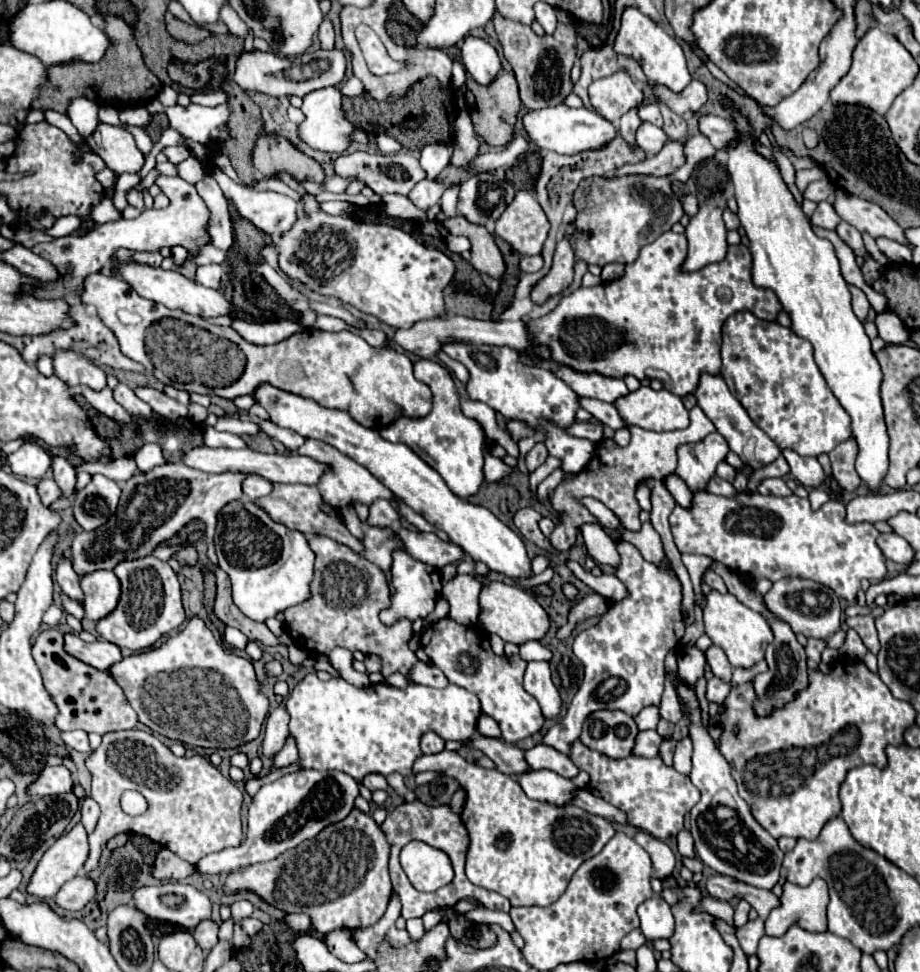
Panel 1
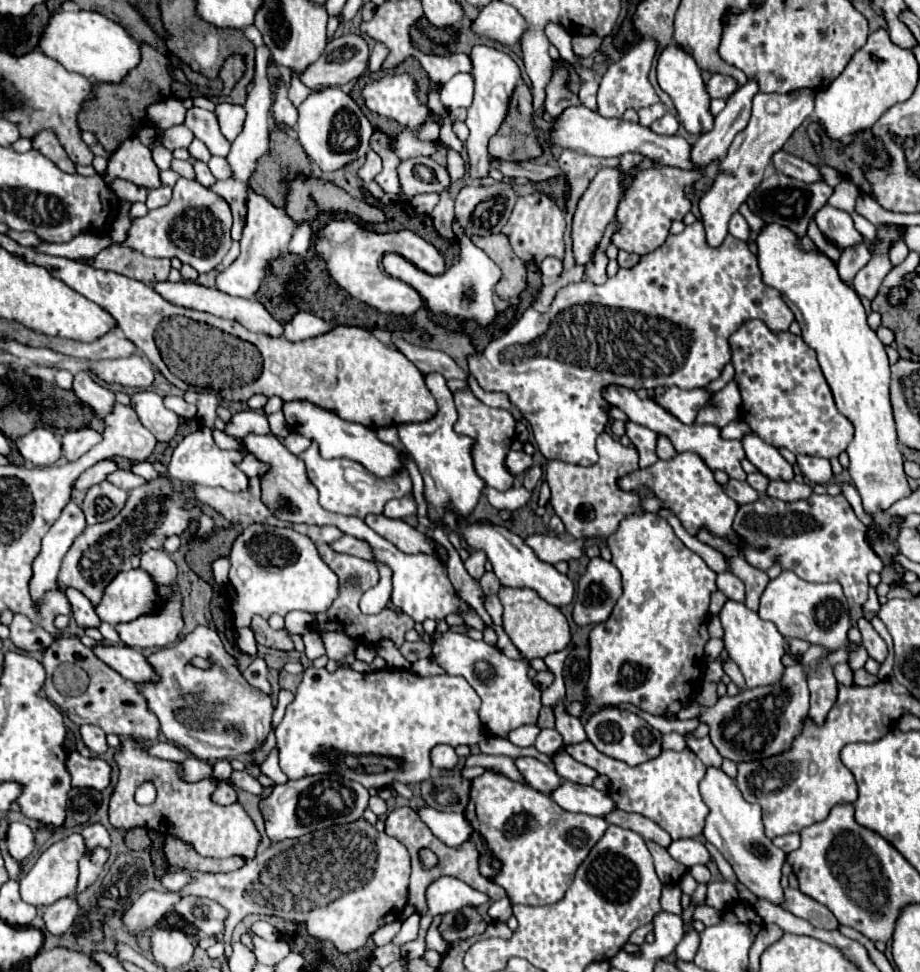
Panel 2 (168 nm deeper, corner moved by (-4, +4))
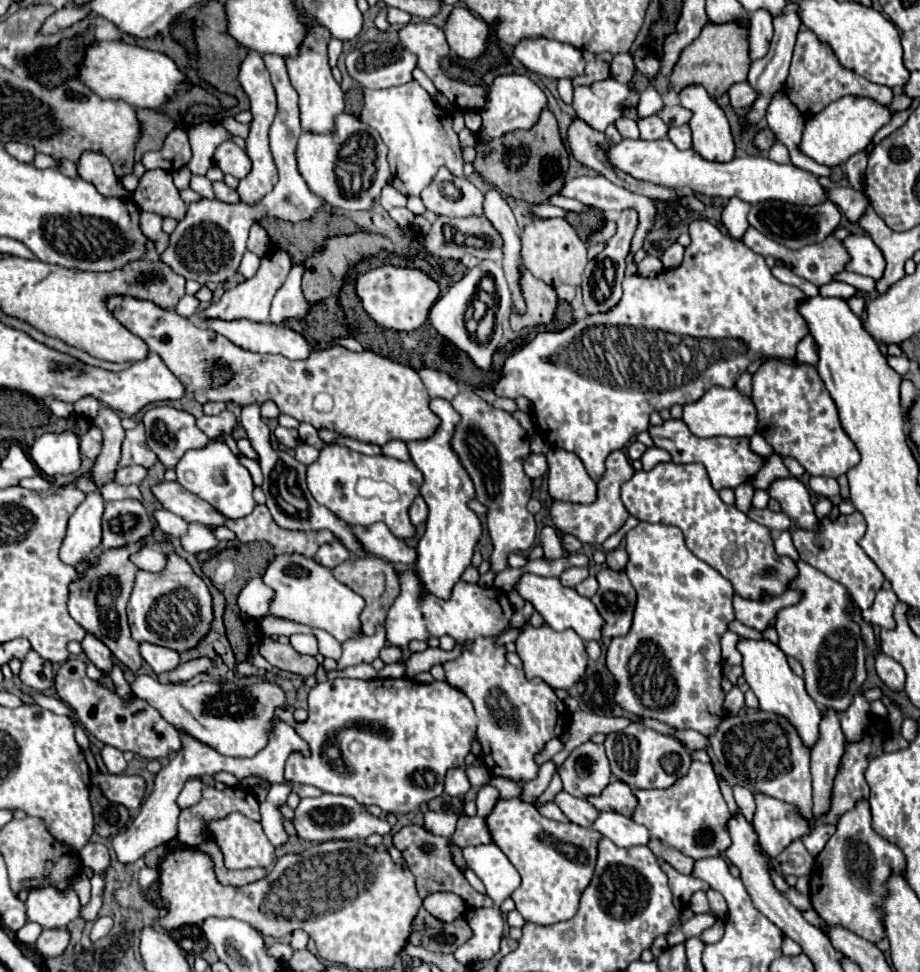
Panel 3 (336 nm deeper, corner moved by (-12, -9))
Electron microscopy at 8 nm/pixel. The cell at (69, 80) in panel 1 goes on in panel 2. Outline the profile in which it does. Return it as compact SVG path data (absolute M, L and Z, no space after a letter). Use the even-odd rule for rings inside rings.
M146 45L146 55L142 55L142 63L120 83L96 83L96 99L94 103L86 103L84 111L78 117L78 123L84 131L90 131L96 135L96 139L102 143L104 149L114 151L120 147L126 139L134 137L134 131L144 125L146 107L150 107L156 101L164 101L170 97L170 85L176 79L172 71L166 69L168 59Z

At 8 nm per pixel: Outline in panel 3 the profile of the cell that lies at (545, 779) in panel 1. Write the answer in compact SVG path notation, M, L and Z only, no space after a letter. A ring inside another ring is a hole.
M598 812L598 818L592 822L592 830L610 838L616 846L628 848L636 844L648 844L652 834L640 824L618 812Z

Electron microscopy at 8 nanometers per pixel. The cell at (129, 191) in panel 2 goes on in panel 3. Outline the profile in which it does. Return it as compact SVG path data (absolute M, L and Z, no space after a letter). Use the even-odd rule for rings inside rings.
M86 152L86 156L82 156L82 160L78 162L78 174L82 176L82 180L94 184L102 196L112 196L112 198L122 198L122 196L130 198L132 196L120 184L120 180L114 174L112 164L102 154Z

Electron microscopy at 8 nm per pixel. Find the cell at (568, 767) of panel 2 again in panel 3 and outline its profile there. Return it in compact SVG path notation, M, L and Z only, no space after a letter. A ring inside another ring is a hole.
M612 778L612 782L602 790L602 794L588 796L586 800L598 810L612 810L612 812L618 812L624 816L630 816L630 812L634 810L634 804L636 804L630 786L622 784L616 778Z

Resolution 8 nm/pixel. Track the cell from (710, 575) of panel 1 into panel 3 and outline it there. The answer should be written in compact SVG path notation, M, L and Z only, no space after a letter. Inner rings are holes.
M786 590L782 596L768 598L768 600L750 600L750 598L742 598L742 596L734 594L736 620L740 620L742 624L762 632L780 608L792 606L798 600L800 600L800 592L796 592L796 590Z

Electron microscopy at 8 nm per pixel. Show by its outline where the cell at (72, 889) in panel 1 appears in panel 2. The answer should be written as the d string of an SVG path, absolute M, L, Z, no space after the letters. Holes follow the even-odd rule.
M66 897L66 899L60 899L58 903L52 903L48 907L44 907L44 923L46 923L46 929L52 933L52 935L62 935L74 921L78 913L78 905L72 897Z

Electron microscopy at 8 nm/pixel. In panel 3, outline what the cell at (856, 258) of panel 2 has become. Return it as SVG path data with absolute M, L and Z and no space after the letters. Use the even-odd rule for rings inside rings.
M856 292L852 298L848 298L848 304L850 304L850 308L852 308L852 312L856 314L856 316L860 316L862 312L864 312L864 308L866 308L866 300L864 300L864 292Z

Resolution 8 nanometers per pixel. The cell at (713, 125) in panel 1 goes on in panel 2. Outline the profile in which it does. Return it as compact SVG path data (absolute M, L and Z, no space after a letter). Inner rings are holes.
M778 151L774 157L772 157L772 165L776 167L776 171L788 175L788 177L794 177L794 179L800 179L804 183L818 183L818 181L824 181L822 173L818 171L818 167L806 163L804 159L800 157L794 157L794 155L788 155L786 151Z

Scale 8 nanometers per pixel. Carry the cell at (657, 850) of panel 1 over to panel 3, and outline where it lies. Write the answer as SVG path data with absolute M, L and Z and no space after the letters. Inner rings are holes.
M660 862L660 868L664 870L664 874L668 876L668 886L674 894L674 906L678 910L684 910L688 908L688 902L690 902L690 896L696 892L696 890L708 890L708 884L704 880L698 880L694 876L686 876L686 874L680 874L676 872L670 864L666 862Z

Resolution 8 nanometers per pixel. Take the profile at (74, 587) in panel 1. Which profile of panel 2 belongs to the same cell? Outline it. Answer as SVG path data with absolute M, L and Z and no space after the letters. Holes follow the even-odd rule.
M66 589L66 597L70 599L72 605L72 617L78 627L88 629L88 627L100 627L100 619L92 607L92 603L76 589Z

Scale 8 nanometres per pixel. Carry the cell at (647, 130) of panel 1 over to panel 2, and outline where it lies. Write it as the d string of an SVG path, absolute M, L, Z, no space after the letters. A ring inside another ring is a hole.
M665 107L665 115L662 119L658 119L658 121L654 121L652 125L650 125L650 129L654 131L654 133L660 133L660 135L676 135L676 131L678 131L678 127L680 127L680 123L678 123L678 119L669 111L667 107Z

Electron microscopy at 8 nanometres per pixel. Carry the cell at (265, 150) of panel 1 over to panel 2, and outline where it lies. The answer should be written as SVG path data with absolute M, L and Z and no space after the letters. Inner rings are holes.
M298 175L294 181L290 181L290 193L286 199L286 213L290 215L290 219L294 219L296 225L302 221L312 223L320 213L352 213L366 223L382 223L384 221L384 213L380 209L376 209L376 207L372 207L360 199L350 197L346 191L342 191L340 187L336 187L332 183L320 181L316 177L306 179L302 175Z

